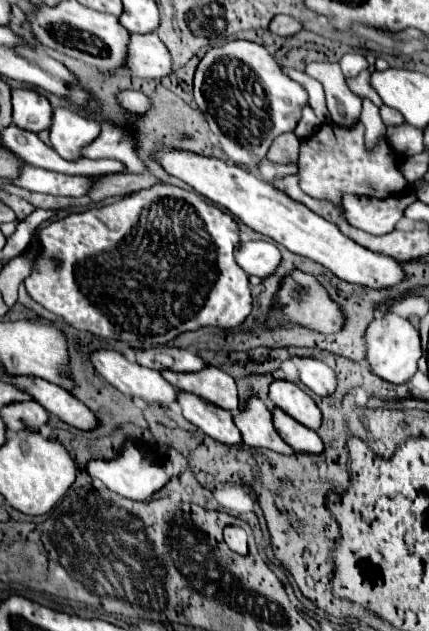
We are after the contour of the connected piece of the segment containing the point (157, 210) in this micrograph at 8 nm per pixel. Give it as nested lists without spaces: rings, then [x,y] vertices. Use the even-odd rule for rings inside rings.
[[[159,182],[151,188],[131,192],[115,204],[69,214],[41,228],[39,240],[45,260],[25,278],[25,286],[35,302],[61,316],[73,328],[133,346],[161,346],[177,334],[201,326],[239,330],[251,312],[251,292],[245,270],[233,258],[233,250],[239,244],[237,232],[235,218],[201,194]],[[51,258],[59,258],[61,268],[55,270]]]

